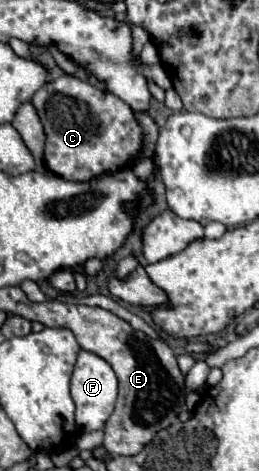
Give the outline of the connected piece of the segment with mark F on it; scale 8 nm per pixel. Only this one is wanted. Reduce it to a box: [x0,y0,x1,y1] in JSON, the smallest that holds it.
[70,351,116,431]

